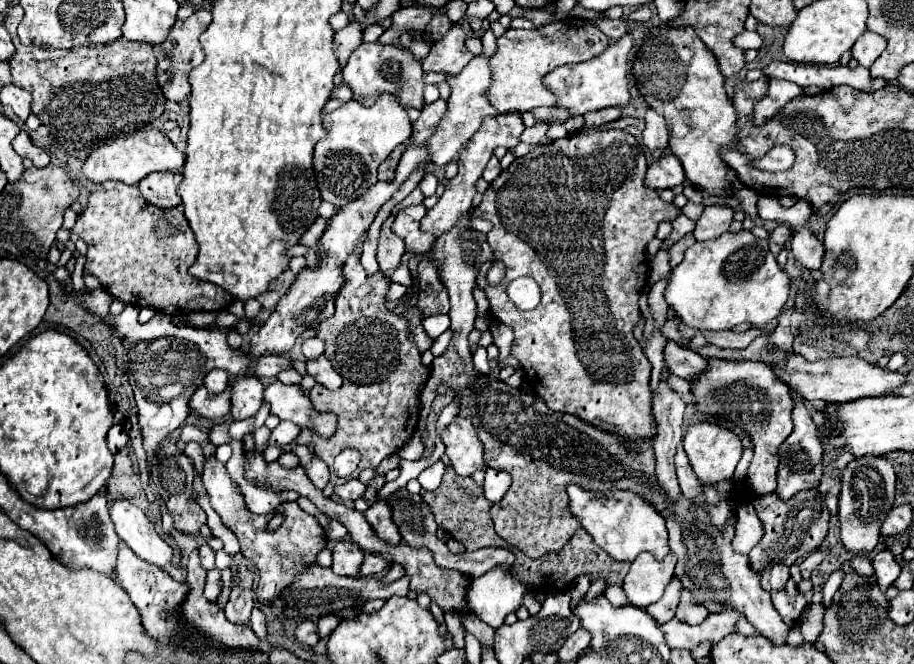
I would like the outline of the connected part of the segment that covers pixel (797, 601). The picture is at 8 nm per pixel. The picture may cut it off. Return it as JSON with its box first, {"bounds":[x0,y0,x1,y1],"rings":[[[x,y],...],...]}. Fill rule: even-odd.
{"bounds":[769,588,807,626],"rings":[[[785,588],[781,590],[775,590],[775,592],[769,592],[771,594],[771,600],[773,600],[773,606],[775,610],[781,614],[783,622],[787,626],[795,626],[803,614],[803,610],[807,608],[807,600],[801,592],[797,592],[795,596],[789,596]]]}

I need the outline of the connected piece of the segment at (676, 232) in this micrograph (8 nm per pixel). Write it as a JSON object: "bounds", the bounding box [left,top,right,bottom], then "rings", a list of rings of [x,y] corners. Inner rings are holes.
{"bounds":[663,214,695,248],"rings":[[[679,214],[679,216],[677,216],[677,220],[673,222],[673,232],[671,232],[671,234],[669,234],[669,238],[665,240],[663,248],[673,246],[673,244],[675,244],[677,240],[681,240],[685,234],[693,232],[693,228],[695,228],[695,222],[693,222],[691,218],[687,218],[685,214]]]}

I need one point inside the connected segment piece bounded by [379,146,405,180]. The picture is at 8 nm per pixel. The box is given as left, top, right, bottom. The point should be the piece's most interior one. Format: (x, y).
(387, 170)

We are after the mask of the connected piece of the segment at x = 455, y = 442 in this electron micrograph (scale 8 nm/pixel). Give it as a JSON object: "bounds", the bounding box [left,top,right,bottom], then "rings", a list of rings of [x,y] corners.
{"bounds":[443,418,487,476],"rings":[[[455,418],[445,428],[443,442],[447,446],[451,466],[459,476],[471,476],[473,472],[487,468],[483,458],[483,444],[479,442],[471,420]]]}

